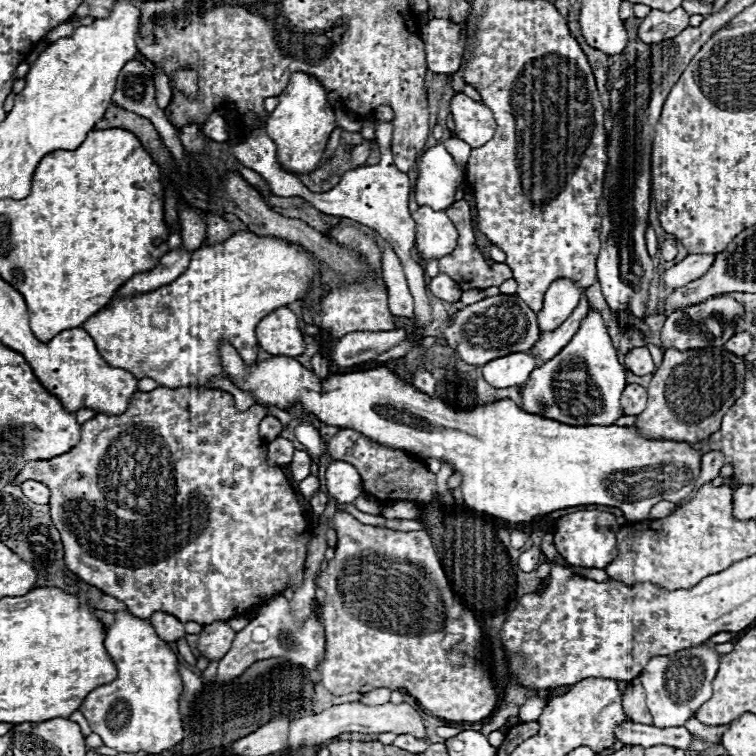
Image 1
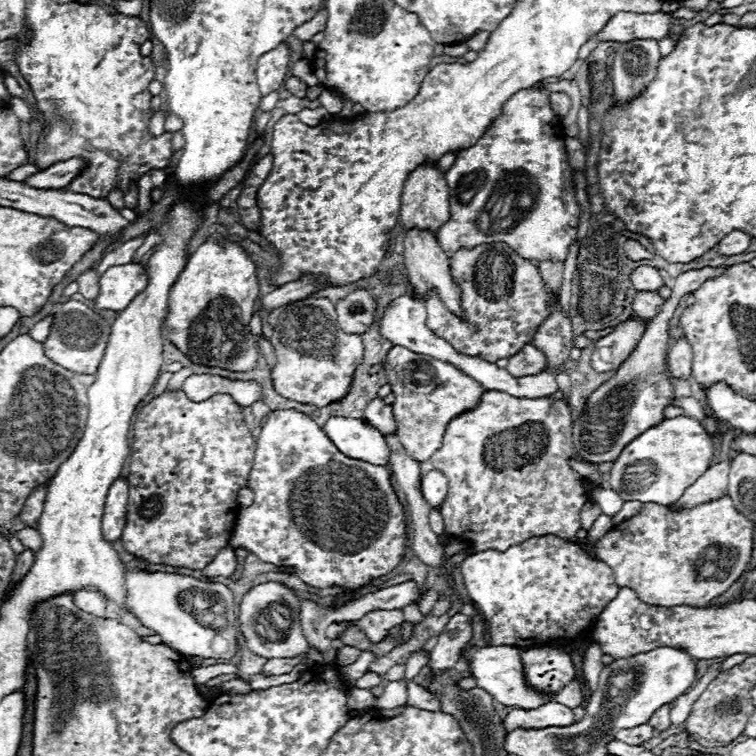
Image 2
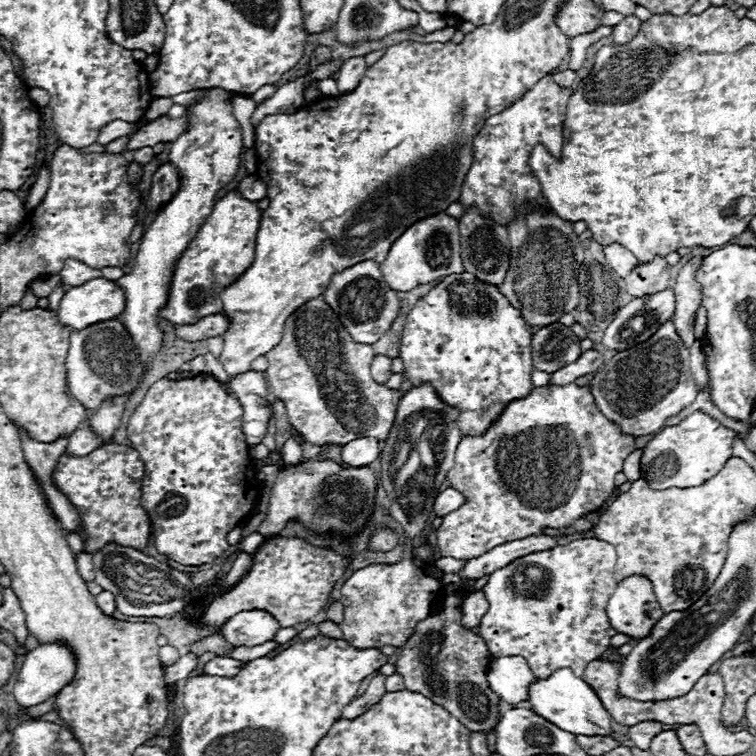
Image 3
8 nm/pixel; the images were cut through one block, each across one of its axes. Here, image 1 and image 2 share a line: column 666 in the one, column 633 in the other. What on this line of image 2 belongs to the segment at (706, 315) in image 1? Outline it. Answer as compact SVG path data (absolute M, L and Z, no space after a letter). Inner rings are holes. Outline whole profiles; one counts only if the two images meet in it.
M628 318L614 326L614 330L600 340L596 340L592 354L592 368L596 372L616 370L620 362L636 348L636 342L642 338L646 324L642 318Z

